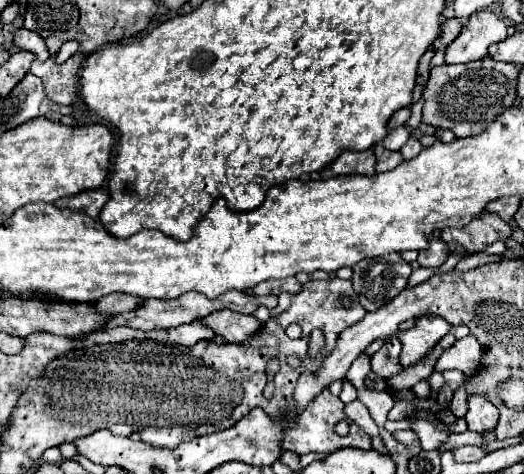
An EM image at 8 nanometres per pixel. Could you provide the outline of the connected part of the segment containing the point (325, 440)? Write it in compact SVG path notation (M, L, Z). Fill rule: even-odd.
M323 389L323 393L319 397L315 397L315 401L311 401L307 405L307 409L303 411L303 415L299 417L299 421L295 423L293 429L289 429L285 433L285 449L297 453L297 455L305 455L305 453L333 453L337 449L345 449L345 447L353 447L353 449L371 449L371 437L361 429L357 427L353 421L347 421L345 413L343 413L343 407L345 403L331 395L327 389ZM339 421L347 421L349 423L349 433L345 437L337 435L335 433L335 425Z

